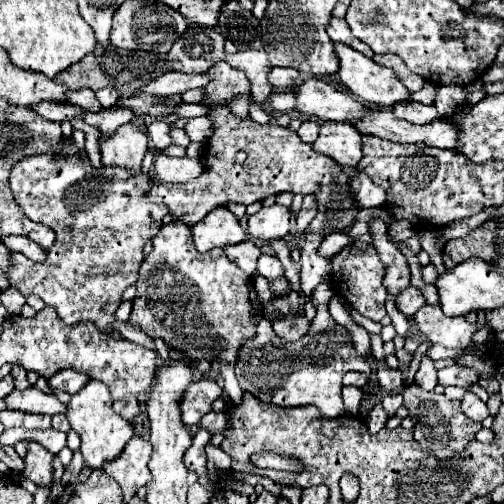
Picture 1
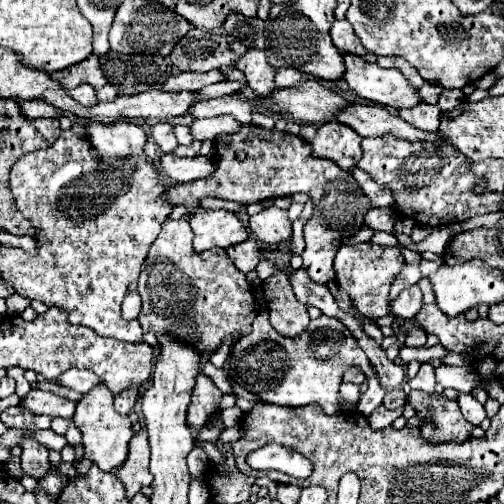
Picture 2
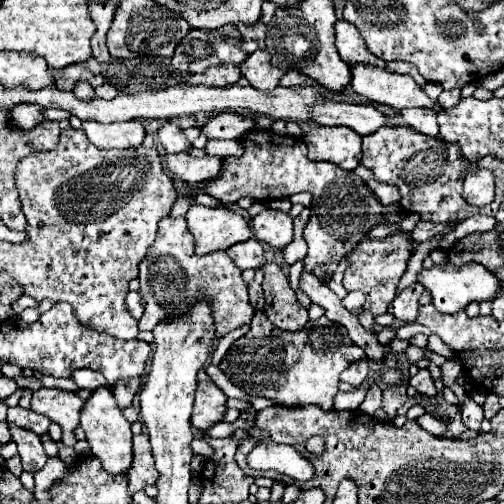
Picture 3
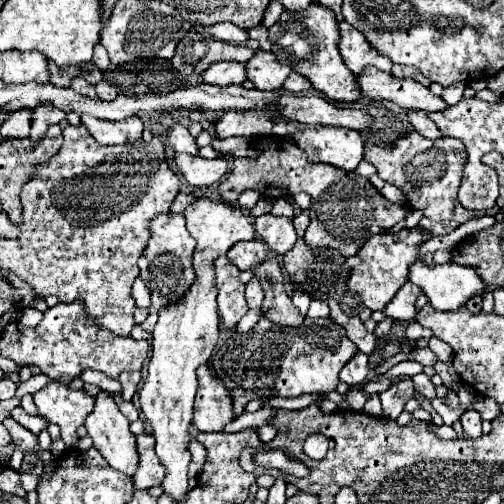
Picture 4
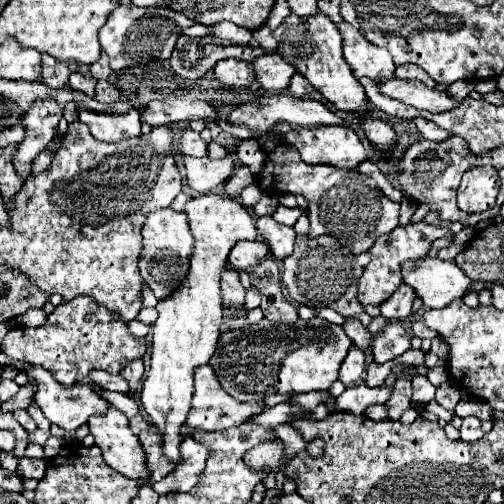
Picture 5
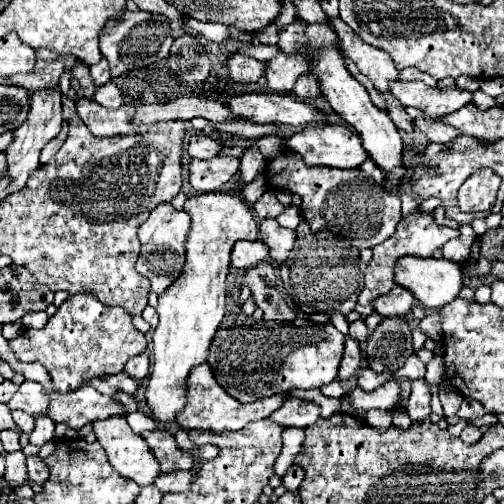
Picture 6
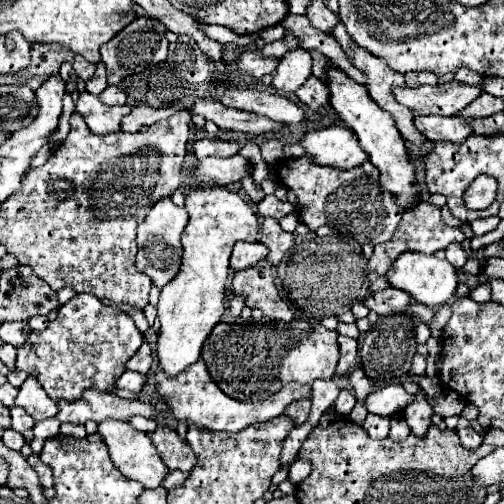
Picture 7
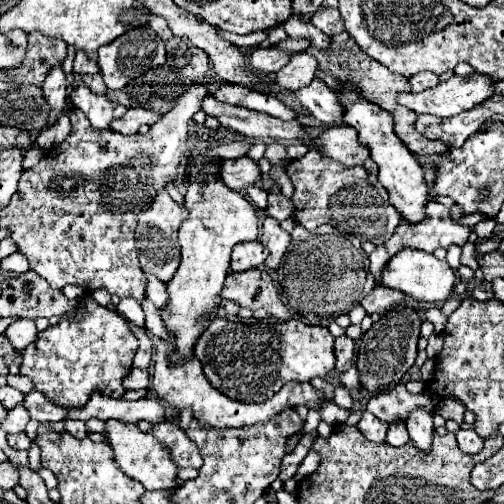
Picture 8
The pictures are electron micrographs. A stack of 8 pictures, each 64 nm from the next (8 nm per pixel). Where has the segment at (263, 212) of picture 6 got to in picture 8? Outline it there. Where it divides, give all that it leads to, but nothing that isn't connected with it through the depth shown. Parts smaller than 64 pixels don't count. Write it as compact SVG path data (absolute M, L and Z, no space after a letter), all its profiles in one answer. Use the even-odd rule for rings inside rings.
M268 194L268 206L264 208L264 214L282 222L282 220L286 220L286 218L290 218L294 214L294 204L286 196Z

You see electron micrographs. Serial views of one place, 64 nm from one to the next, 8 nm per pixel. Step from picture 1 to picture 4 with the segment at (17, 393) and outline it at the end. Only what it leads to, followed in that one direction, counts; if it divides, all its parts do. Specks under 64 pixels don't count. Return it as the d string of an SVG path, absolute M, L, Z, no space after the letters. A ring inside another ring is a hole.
M52 382L34 394L38 414L60 426L66 448L76 446L76 430L84 424L88 410L92 410L92 400L84 390L70 390L60 382Z

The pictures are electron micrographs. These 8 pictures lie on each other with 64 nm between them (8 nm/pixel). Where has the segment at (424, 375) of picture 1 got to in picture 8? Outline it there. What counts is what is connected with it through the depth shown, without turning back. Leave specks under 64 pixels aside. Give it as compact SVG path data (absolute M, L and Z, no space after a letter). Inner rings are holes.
M414 408L408 418L406 418L406 428L410 434L410 440L420 448L420 450L428 450L430 442L432 442L432 412L426 408Z

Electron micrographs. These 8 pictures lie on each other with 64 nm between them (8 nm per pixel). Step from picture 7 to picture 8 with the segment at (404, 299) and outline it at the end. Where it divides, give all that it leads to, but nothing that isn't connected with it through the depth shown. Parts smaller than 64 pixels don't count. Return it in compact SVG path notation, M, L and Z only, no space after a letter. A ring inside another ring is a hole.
M380 286L380 288L374 288L368 296L364 296L364 300L360 304L364 306L364 310L368 314L376 312L376 314L384 316L388 310L396 308L404 300L406 300L406 296L400 290L392 290L392 288Z

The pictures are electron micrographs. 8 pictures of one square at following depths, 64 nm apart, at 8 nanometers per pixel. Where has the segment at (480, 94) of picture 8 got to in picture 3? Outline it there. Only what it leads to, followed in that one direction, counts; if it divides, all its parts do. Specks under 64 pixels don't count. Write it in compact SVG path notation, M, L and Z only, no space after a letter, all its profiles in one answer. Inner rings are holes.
M352 64L350 86L356 94L368 98L370 102L388 104L394 110L404 108L436 108L436 102L430 100L420 86L406 74L388 72L370 64Z

